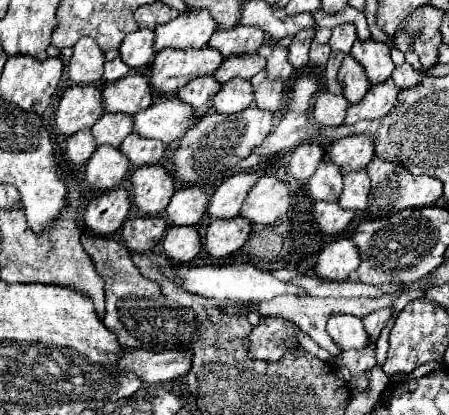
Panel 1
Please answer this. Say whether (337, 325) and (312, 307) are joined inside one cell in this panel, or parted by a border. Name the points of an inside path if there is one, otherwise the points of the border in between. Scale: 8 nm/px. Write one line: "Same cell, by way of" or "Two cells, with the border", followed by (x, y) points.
Two cells, with the border (337, 344), (326, 330), (328, 320), (333, 315), (361, 317)

